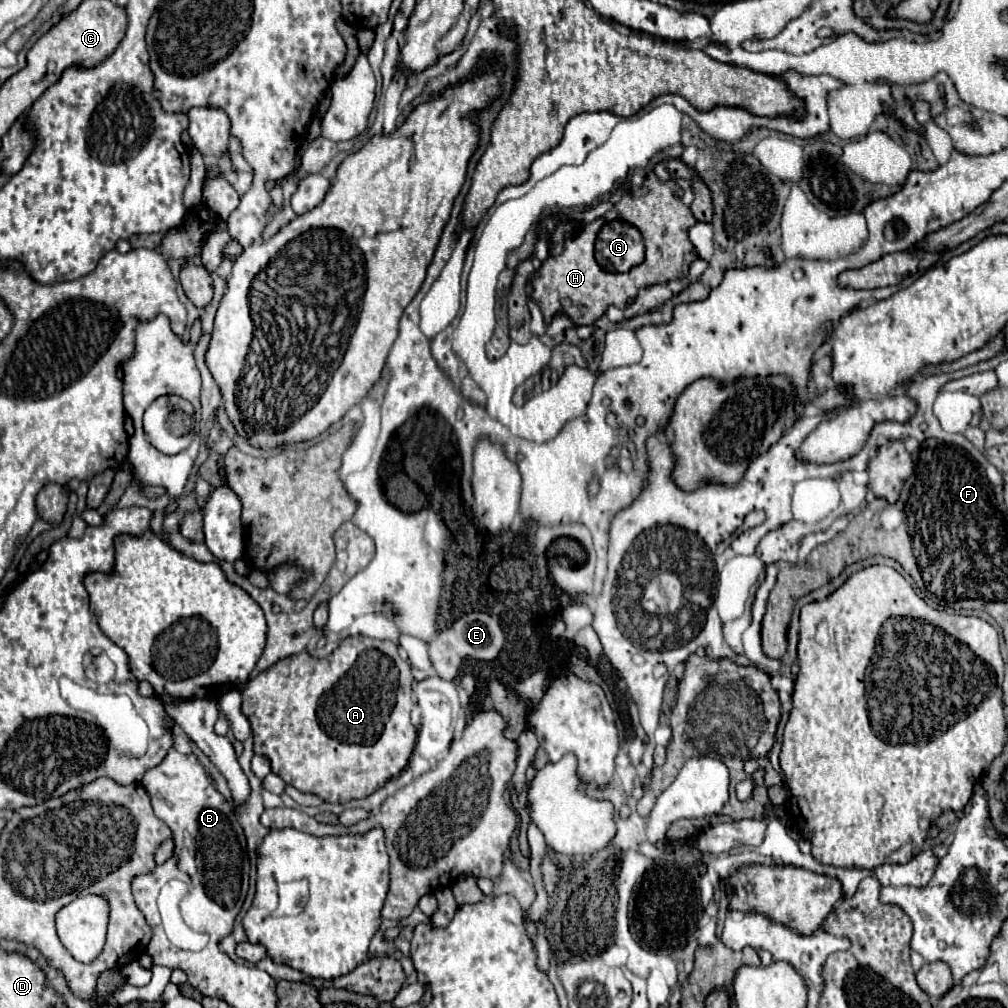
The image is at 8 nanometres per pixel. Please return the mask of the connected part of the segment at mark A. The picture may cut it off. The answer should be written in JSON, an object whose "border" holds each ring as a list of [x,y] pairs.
{"border":[[[351,635],[341,641],[341,645],[325,659],[315,661],[309,657],[309,653],[299,653],[291,655],[291,659],[283,659],[271,667],[271,671],[263,671],[259,677],[247,683],[243,689],[243,713],[251,723],[253,735],[255,735],[255,753],[257,755],[267,755],[271,759],[271,769],[277,773],[287,785],[293,785],[295,789],[303,793],[315,793],[327,803],[347,803],[351,799],[365,799],[367,795],[375,793],[379,787],[383,787],[391,777],[399,775],[413,753],[415,741],[417,741],[417,729],[411,723],[411,711],[413,711],[413,699],[411,699],[411,685],[413,685],[413,675],[411,667],[399,657],[397,645],[393,641],[379,641],[363,635]]]}

